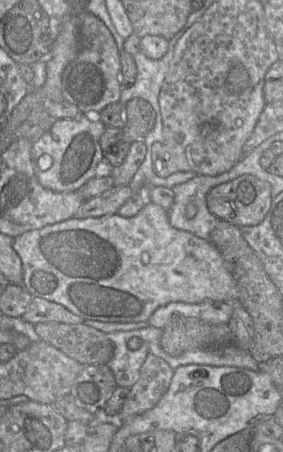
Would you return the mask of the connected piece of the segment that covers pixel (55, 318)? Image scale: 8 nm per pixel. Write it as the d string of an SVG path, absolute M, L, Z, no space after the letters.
M36 296L32 297L22 318L33 325L48 322L81 324L85 321L82 317L73 314L61 304Z

